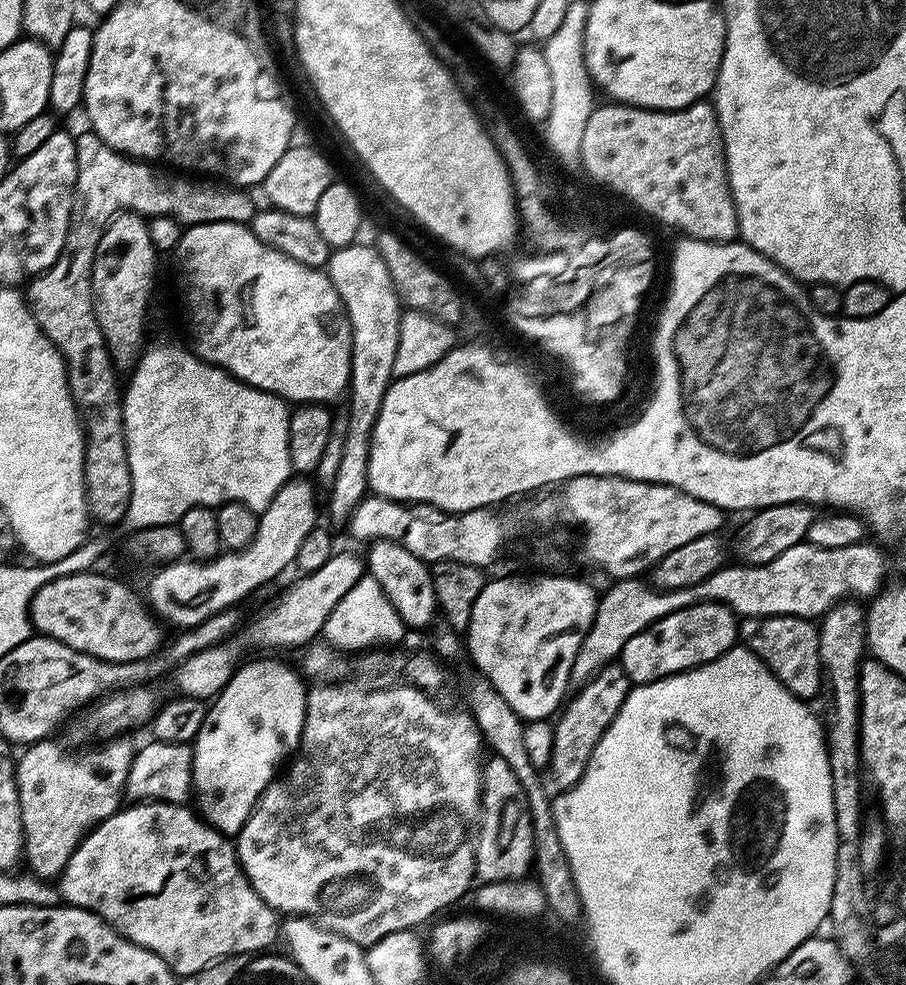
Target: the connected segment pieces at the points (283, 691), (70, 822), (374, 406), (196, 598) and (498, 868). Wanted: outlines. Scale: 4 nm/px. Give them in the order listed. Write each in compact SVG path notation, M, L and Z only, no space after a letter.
M280 660L241 663L228 685L211 701L202 722L202 730L198 730L196 739L191 743L192 786L194 800L200 803L199 815L229 838L235 837L242 830L256 809L261 794L271 786L285 761L300 747L308 693L305 677L293 665L292 668Z
M120 734L115 738L105 739L97 746L93 752L71 752L68 748L63 748L60 744L55 744L55 739L49 738L47 740L39 740L37 744L29 744L23 749L24 752L19 753L18 759L15 761L16 765L16 785L18 786L18 798L20 799L20 809L22 810L22 830L24 831L24 854L23 859L26 861L27 871L38 877L40 880L49 882L55 881L64 872L66 862L70 862L70 858L74 854L74 850L84 841L84 837L96 827L100 821L110 818L114 813L119 812L122 807L122 801L125 799L126 793L124 787L126 786L126 778L130 774L130 766L136 757L137 745L131 744L126 738L127 735Z
M357 242L335 249L329 255L326 271L334 290L338 290L338 298L344 303L352 343L346 393L346 407L349 410L346 443L342 445L342 462L334 478L334 486L327 493L329 518L344 526L370 492L368 459L372 431L374 422L378 420L378 410L382 408L382 398L386 398L386 390L394 379L392 367L398 350L402 305L400 296L394 290L390 270L386 270L386 262L382 262L380 251L371 243Z
M290 478L284 483L282 490L274 494L274 502L270 502L270 506L266 506L266 510L259 513L254 538L245 548L228 550L203 562L195 558L181 558L171 564L157 567L156 573L148 580L148 592L146 591L146 600L153 613L161 621L169 620L176 630L190 630L200 622L206 622L206 618L239 605L241 603L239 600L246 599L251 592L258 591L275 576L282 575L288 567L291 569L296 563L296 555L306 539L306 534L310 534L310 530L317 527L316 495L318 492L311 479Z
M489 755L483 761L482 771L480 831L476 833L476 876L486 884L527 877L534 868L534 834L526 794L522 794L522 786L518 786L514 770L510 770L502 758Z

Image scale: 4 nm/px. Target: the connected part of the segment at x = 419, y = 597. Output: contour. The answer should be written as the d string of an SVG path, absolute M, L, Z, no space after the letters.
M373 540L367 548L367 575L373 576L378 586L382 586L382 594L386 594L386 598L390 598L390 606L398 610L398 618L402 618L405 629L424 628L432 619L437 619L438 605L434 594L431 567L423 560L414 558L410 550L398 546L398 542Z

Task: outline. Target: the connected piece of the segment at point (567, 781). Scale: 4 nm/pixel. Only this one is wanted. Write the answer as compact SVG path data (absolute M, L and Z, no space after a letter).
M613 662L595 672L585 684L579 685L577 692L580 693L574 698L572 696L563 705L558 716L560 721L557 719L554 724L554 750L550 754L550 762L546 769L547 775L552 775L553 789L573 788L578 778L582 778L590 762L590 754L594 754L594 746L598 746L598 738L606 734L622 702L626 702L629 687L630 681L624 673L624 668L619 662Z

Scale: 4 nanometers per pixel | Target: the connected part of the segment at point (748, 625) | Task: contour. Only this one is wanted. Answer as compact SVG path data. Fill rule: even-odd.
M749 616L738 624L738 636L759 660L798 699L812 702L821 695L819 627L803 616Z

